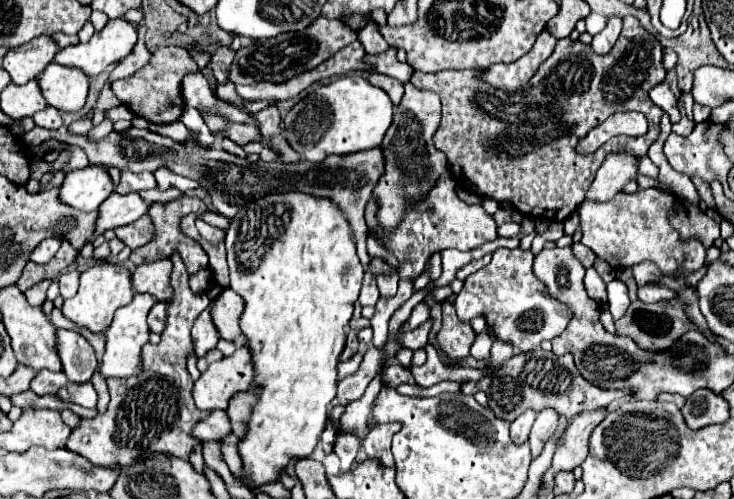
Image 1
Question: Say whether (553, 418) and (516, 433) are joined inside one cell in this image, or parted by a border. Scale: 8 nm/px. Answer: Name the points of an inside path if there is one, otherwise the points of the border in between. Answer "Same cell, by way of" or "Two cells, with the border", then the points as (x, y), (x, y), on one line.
Two cells, with the border (527, 442), (530, 436), (532, 425), (534, 425), (534, 421), (538, 416), (538, 412)

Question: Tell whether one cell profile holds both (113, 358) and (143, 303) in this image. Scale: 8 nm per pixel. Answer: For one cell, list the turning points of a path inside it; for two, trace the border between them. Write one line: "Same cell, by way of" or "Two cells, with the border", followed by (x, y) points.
Same cell, by way of (116, 328)

